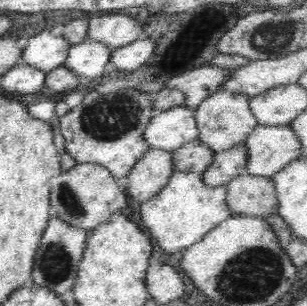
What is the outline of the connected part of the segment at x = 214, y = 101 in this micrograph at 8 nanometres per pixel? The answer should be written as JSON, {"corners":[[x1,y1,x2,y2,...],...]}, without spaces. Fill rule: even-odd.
{"corners":[[219,89,203,101,195,112,196,124,200,130,199,140,216,152,231,149,244,141,245,136,256,127,257,118,250,111,250,97,244,93,231,93]]}

